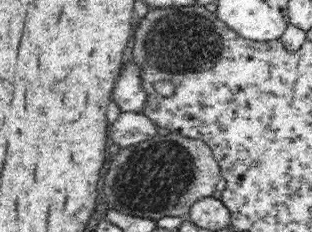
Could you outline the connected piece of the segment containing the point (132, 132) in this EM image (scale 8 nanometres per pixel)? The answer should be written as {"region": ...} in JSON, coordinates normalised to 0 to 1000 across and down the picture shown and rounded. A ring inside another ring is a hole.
{"region":[[[391,483],[356,539],[356,608],[381,634],[413,634],[487,599],[503,552],[465,491]]]}

